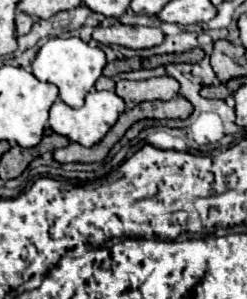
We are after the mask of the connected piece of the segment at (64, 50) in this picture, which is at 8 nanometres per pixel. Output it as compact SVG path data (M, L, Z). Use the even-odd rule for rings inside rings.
M52 37L40 47L40 51L32 63L32 69L34 69L32 73L40 81L54 83L60 89L60 99L66 105L82 107L86 93L94 87L96 79L102 75L104 65L106 65L106 55L98 45L84 43L80 37L64 37L64 39Z

